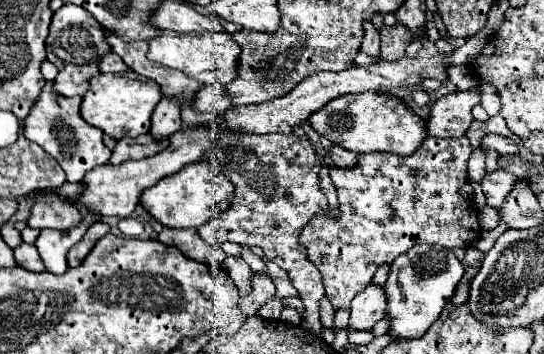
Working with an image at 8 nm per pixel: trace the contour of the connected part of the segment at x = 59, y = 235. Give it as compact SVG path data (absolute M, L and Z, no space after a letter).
M89 213L80 222L80 226L76 226L68 232L56 232L56 230L40 232L40 236L36 240L36 248L38 248L38 254L40 254L46 270L52 274L64 274L68 270L68 262L66 262L68 250L84 236L84 232L88 230L88 226L92 222L101 220L101 218L99 214Z

